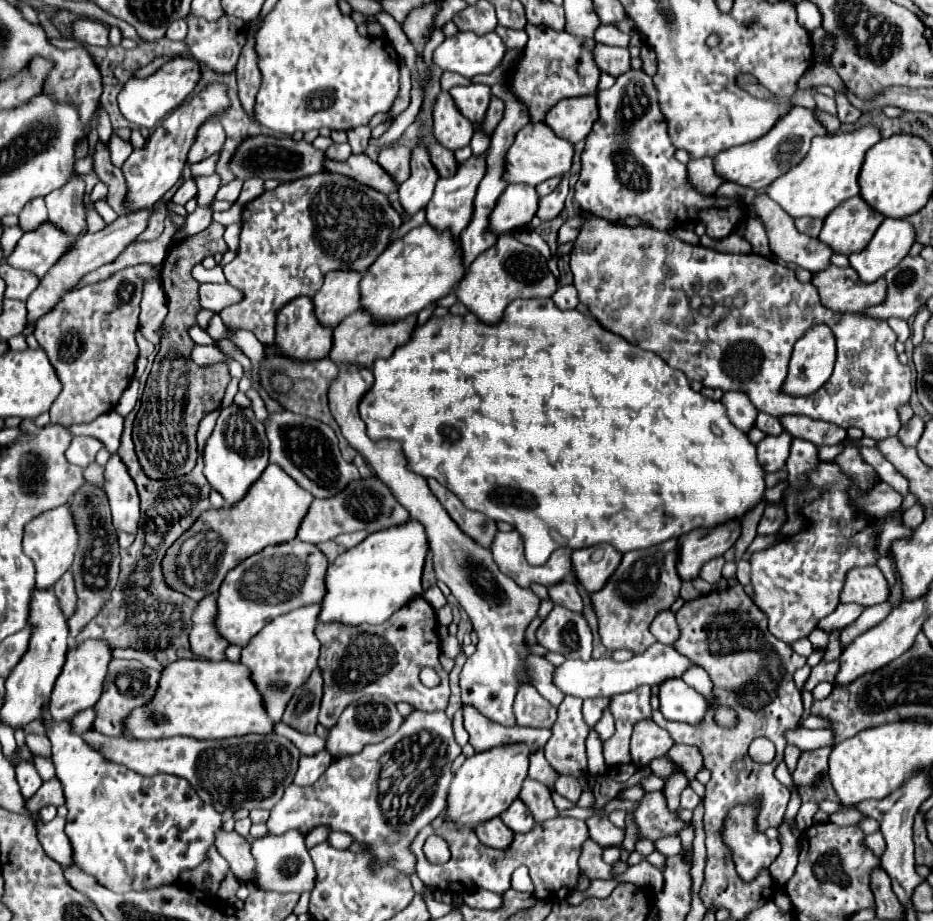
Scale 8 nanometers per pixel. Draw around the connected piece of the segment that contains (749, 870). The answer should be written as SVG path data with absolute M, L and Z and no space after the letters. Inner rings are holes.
M735 807L729 813L729 819L725 821L725 827L723 827L723 843L733 851L733 861L735 861L737 873L745 881L751 881L759 873L759 869L769 867L771 861L781 851L781 845L777 839L767 839L763 833L759 833L755 829L755 813L757 813L755 807Z

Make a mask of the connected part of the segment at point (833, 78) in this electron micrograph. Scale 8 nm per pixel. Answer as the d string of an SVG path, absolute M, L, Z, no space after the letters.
M815 63L815 65L797 81L797 89L811 89L813 85L831 85L833 89L845 91L845 85L843 85L843 81L839 79L839 75L835 73L835 69L831 69L831 65L821 65L821 63Z

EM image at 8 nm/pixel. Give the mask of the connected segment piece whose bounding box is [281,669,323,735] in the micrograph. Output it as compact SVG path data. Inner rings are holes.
M315 669L311 677L307 679L307 683L301 685L295 691L293 699L287 703L287 709L281 721L303 735L315 733L317 713L319 713L319 703L321 703L321 685L323 685L321 673L319 669Z

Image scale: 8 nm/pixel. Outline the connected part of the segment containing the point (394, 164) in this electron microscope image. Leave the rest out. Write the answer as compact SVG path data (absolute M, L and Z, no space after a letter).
M405 146L385 147L378 156L378 163L395 179L395 183L403 183L410 177L411 150Z

